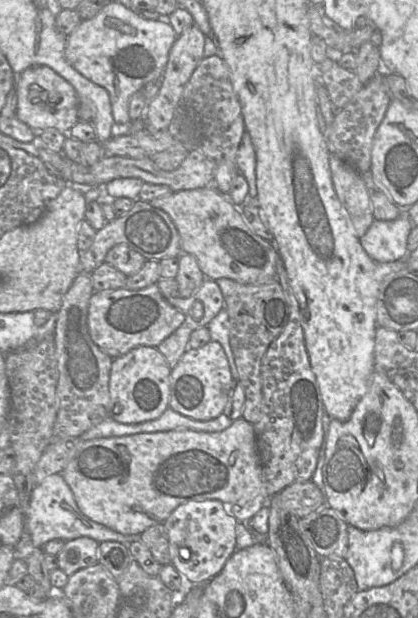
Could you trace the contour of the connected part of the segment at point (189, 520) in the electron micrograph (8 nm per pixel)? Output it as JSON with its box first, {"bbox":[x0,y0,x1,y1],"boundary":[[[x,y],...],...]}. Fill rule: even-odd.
{"bbox":[164,500,238,584],"boundary":[[[218,500],[190,501],[179,505],[164,521],[169,539],[169,555],[174,568],[190,584],[206,584],[224,567],[236,549],[236,524],[238,520]],[[179,549],[190,549],[191,557],[183,560]]]}

